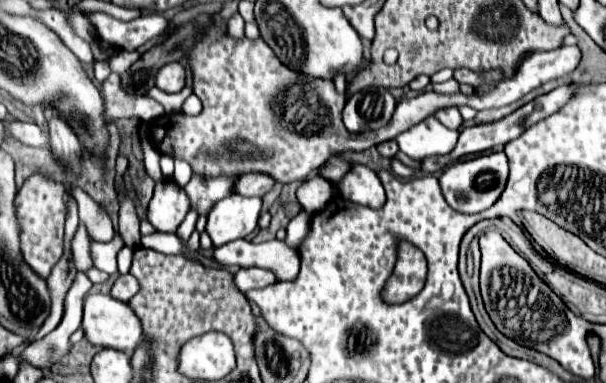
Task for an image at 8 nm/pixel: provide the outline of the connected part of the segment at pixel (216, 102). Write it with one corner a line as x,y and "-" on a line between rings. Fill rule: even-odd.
213,21
203,33
201,37
195,41
195,45
191,49
185,51
187,53
187,63
191,67
193,73
193,89
195,89
195,71
197,71
197,97
203,103
203,111
195,117
185,115
185,113
169,113
163,117
157,117
155,121
151,121
149,133
153,139
155,149
161,155
167,155
171,159
183,159
191,165
193,173
203,175
203,177
217,177
217,175
245,175
245,173
265,173
269,177
273,177
273,181
277,183
291,183
291,181
303,181
307,179
307,175
315,169
319,169
331,155
335,153
345,153
345,151
363,151
371,145
379,145
387,139
395,139
399,133
403,133
405,129
417,125
419,121
435,115
439,109
445,107
461,107
461,105
469,105
477,111
483,109
491,109
491,107
503,107
509,105
517,99
521,99
523,95
527,95
529,91
533,91
535,87
539,87
545,81
563,77
567,73
571,73
581,59
581,51
577,45
571,47
559,47
555,51
535,51
531,53
521,67
517,69
517,73
507,79
501,81
495,89
489,89
485,93
477,93
473,91
473,95
463,95
463,93
453,93
453,95
439,95
435,91
423,91
413,99
401,99
389,125
385,125
383,129
375,129
375,131
363,131
363,133
349,133
341,121
341,113
339,109
345,103
345,95
335,91
335,85
331,79
317,79
317,77
307,77
303,73
297,73
289,67
285,67
273,53
271,47
265,45
265,41
259,37
255,41
251,39
235,39
227,33
227,23
225,21
-
237,139
247,139
251,143
255,143
261,149
269,149
273,155
267,161
229,161
227,157
211,163
207,161
207,153
209,157
217,157
219,151
221,155
225,155
223,145
229,141
237,141

